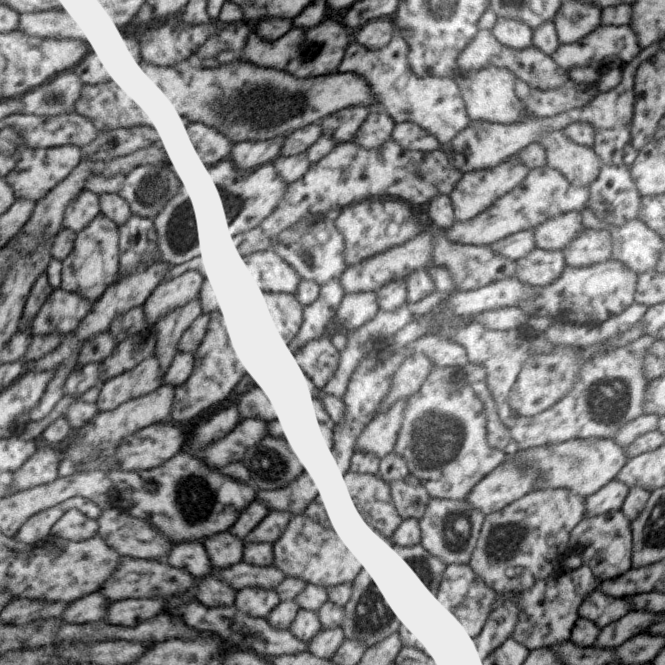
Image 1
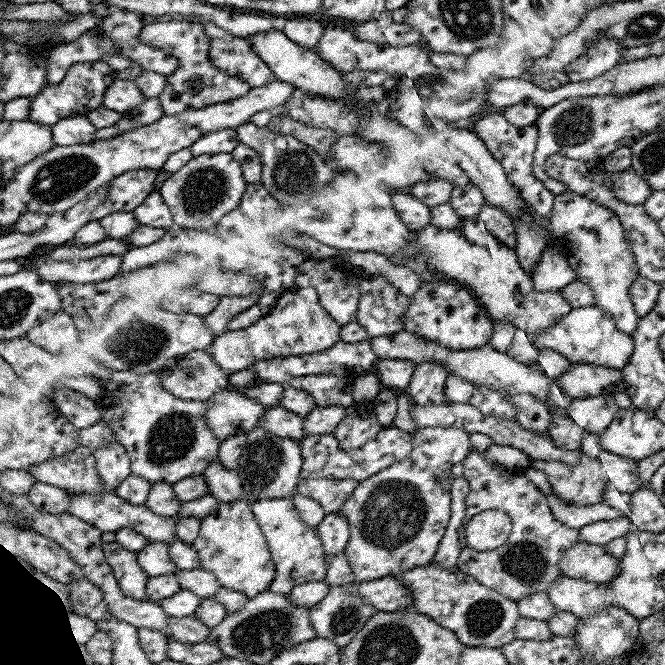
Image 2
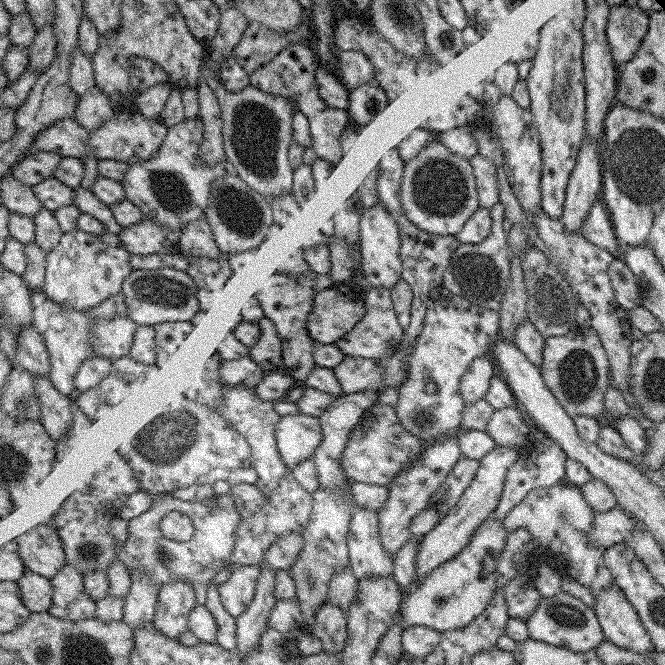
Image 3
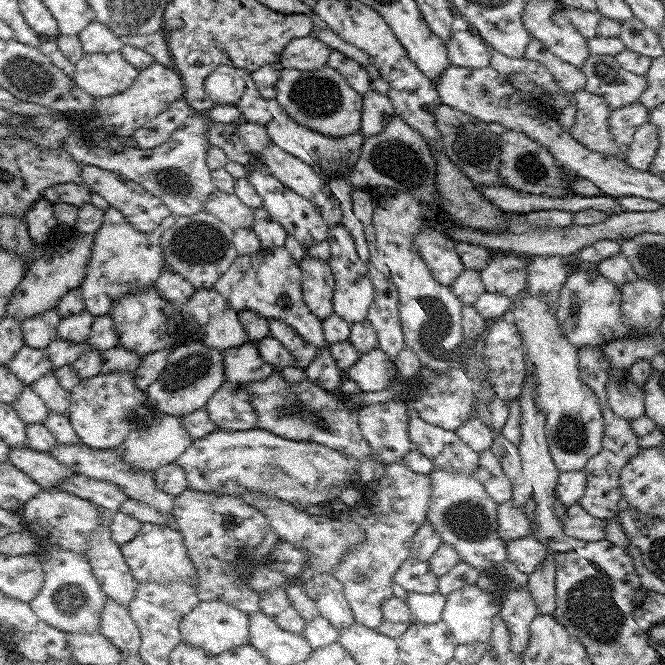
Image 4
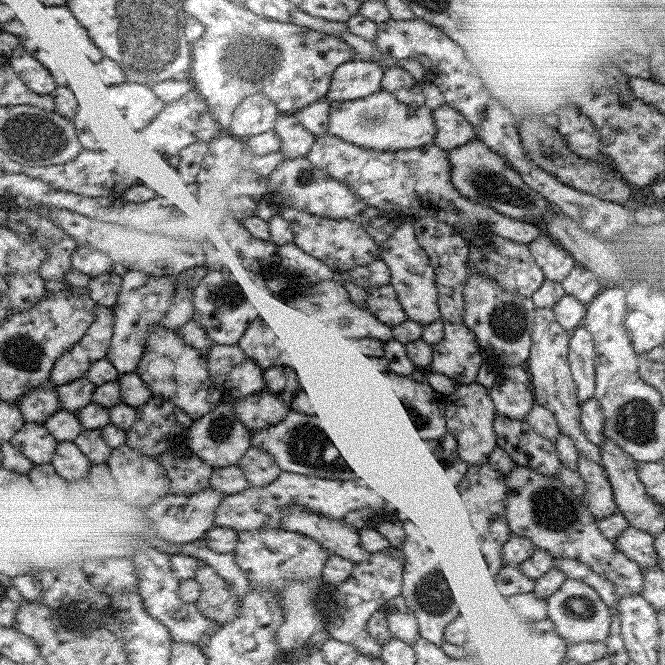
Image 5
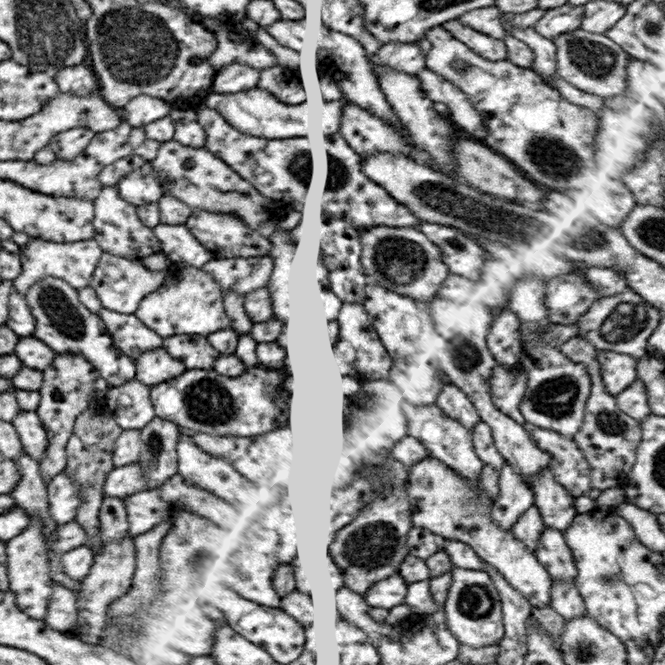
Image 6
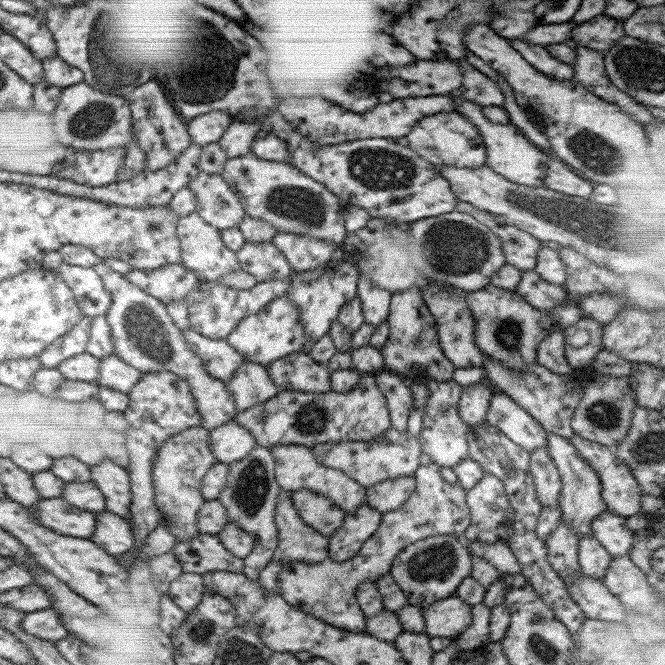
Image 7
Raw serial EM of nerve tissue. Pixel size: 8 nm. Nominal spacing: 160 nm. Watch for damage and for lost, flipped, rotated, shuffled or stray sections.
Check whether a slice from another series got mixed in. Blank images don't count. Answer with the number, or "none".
none

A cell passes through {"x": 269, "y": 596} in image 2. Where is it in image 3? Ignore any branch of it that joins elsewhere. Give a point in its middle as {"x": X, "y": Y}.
{"x": 3, "y": 301}

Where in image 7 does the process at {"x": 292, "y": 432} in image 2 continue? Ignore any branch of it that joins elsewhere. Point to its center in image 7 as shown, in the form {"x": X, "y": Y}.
{"x": 220, "y": 359}

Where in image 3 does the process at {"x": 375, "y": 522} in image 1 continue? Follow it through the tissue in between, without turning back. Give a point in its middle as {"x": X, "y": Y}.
{"x": 67, "y": 337}

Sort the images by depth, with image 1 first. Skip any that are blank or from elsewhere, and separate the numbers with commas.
1, 2, 3, 4, 5, 6, 7

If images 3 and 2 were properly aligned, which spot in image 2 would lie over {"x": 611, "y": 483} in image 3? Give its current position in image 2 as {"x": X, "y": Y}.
{"x": 542, "y": 83}

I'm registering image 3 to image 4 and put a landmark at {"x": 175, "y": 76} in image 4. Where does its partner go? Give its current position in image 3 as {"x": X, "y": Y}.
{"x": 318, "y": 32}

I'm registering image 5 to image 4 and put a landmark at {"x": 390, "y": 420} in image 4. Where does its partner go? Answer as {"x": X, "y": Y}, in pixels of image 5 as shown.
{"x": 474, "y": 405}

